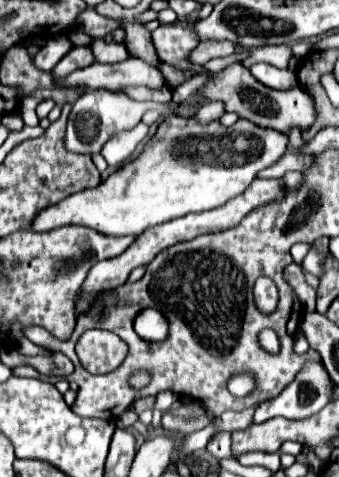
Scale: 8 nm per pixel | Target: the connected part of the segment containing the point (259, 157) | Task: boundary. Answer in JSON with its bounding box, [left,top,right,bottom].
[32,116,288,236]

